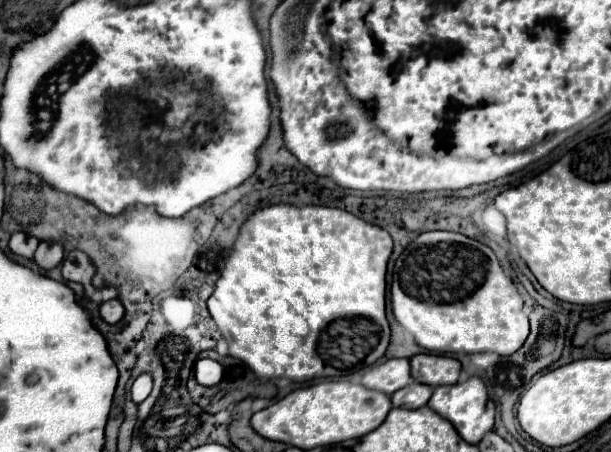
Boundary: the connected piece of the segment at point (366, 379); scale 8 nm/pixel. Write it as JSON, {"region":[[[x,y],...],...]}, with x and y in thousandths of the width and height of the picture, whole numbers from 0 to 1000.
{"region":[[[642,792],[622,805],[609,805],[599,814],[592,832],[592,850],[599,858],[632,867],[635,876],[648,863],[668,854],[674,845],[671,832],[671,801],[664,792]]]}

